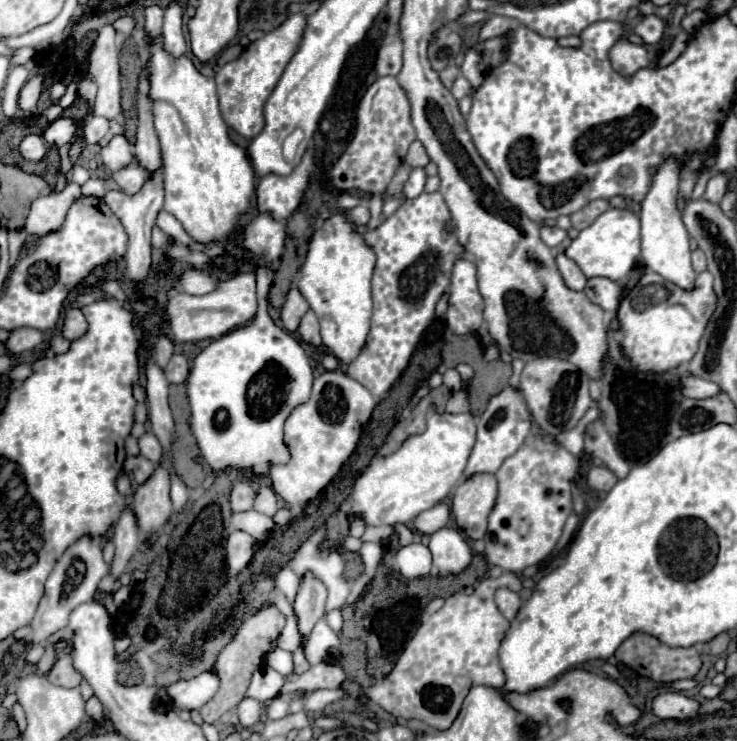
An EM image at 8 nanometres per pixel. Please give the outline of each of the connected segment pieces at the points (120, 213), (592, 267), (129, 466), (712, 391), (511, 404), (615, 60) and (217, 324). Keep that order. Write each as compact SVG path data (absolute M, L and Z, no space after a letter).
M163 169L151 171L147 173L147 179L143 183L143 187L139 189L139 193L127 195L123 191L107 191L105 195L107 205L111 207L111 211L119 217L121 225L127 231L127 275L141 283L151 269L151 227L155 225L155 217L159 213L159 209L163 209Z
M609 209L599 215L593 225L583 229L569 243L565 253L579 265L585 277L607 277L625 285L639 255L639 217L629 209Z
M143 455L127 457L125 471L131 471L133 473L133 481L137 485L143 485L143 481L147 481L147 477L151 477L151 473L155 471L155 463L151 463L149 459L145 459Z
M687 375L679 383L681 383L681 393L685 397L691 397L691 399L715 397L721 391L719 385L715 385L713 381L707 381L707 379L701 379L701 377L695 377L695 375Z
M505 387L499 395L495 395L489 401L485 413L477 421L477 443L471 451L471 457L469 457L469 463L465 467L461 481L467 481L475 473L495 473L499 469L499 465L511 453L515 453L515 449L519 449L519 445L529 435L529 429L531 429L531 415L527 411L527 405L525 405L521 391Z
M619 39L613 45L613 49L609 51L609 61L611 61L613 69L623 77L631 77L633 73L637 73L639 69L649 65L645 47L635 45L629 39Z
M243 273L235 275L229 281L221 281L217 291L201 297L181 293L179 289L169 291L167 313L171 319L171 329L177 341L201 341L217 339L237 325L245 325L257 313L257 295L255 295L255 275Z

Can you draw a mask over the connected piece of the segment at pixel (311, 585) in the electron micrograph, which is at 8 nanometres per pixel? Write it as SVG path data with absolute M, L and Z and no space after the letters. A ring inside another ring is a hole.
M305 573L293 603L293 609L299 619L297 625L305 639L315 627L315 623L325 615L325 601L327 601L325 585L317 577L311 577L311 573Z

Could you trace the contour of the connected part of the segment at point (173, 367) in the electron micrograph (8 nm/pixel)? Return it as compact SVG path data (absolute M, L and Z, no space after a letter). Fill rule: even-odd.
M173 355L169 365L165 367L165 377L169 383L185 383L189 375L189 363L183 355Z

